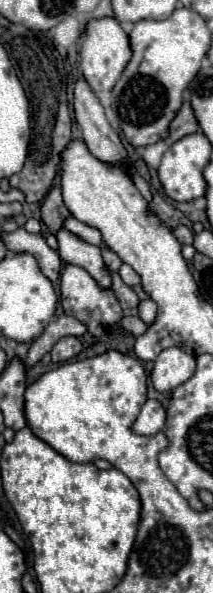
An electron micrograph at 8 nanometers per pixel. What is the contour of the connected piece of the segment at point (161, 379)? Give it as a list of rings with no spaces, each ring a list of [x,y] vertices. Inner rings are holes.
[[[167,348],[155,360],[155,368],[151,370],[151,382],[157,392],[171,392],[179,384],[187,382],[193,376],[193,372],[193,356],[189,356],[181,348]]]

